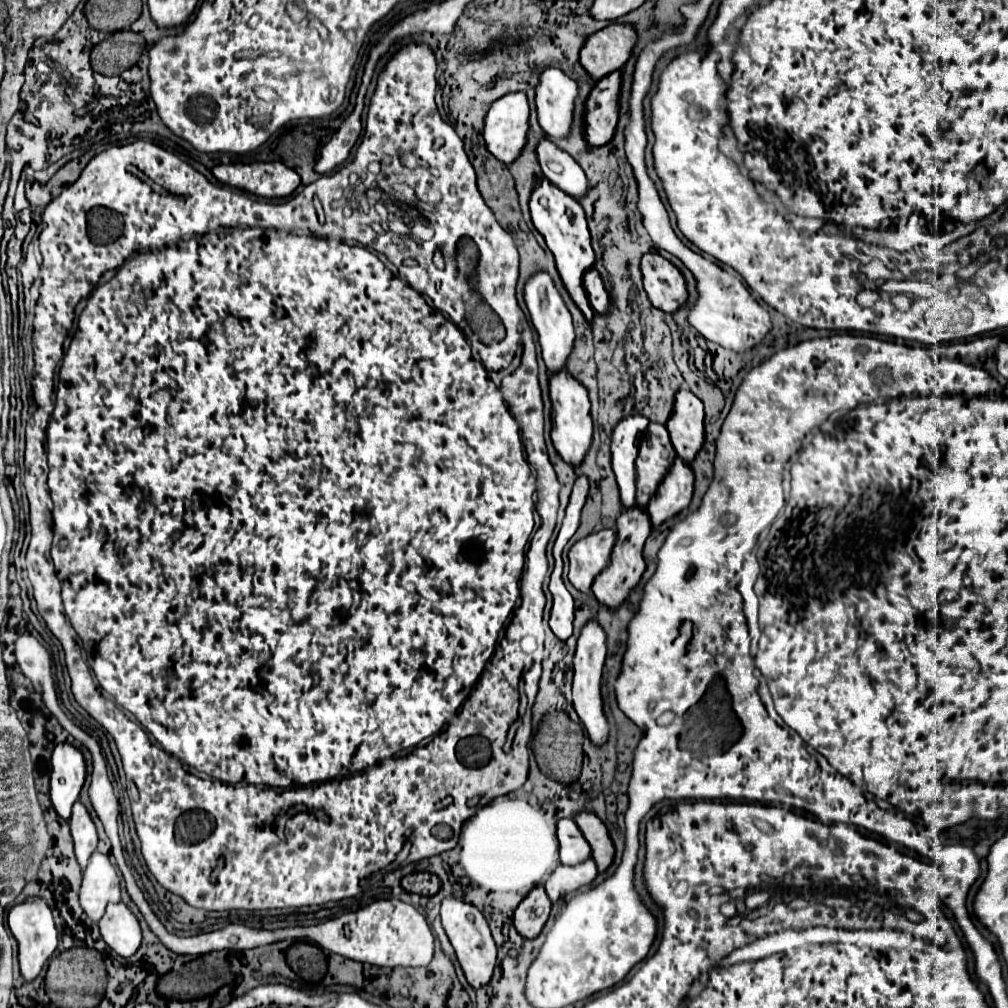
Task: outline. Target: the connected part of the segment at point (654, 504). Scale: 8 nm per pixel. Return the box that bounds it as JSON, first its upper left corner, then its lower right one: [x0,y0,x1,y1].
[646,458,694,526]

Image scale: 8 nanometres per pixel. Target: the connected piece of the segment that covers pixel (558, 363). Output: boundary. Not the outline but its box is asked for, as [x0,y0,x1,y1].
[524,270,574,372]

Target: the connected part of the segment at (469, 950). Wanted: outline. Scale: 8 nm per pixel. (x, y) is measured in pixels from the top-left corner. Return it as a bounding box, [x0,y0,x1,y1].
[440,898,496,990]

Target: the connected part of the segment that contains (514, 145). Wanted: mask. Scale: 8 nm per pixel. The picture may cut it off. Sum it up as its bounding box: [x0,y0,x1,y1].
[484,92,528,164]

